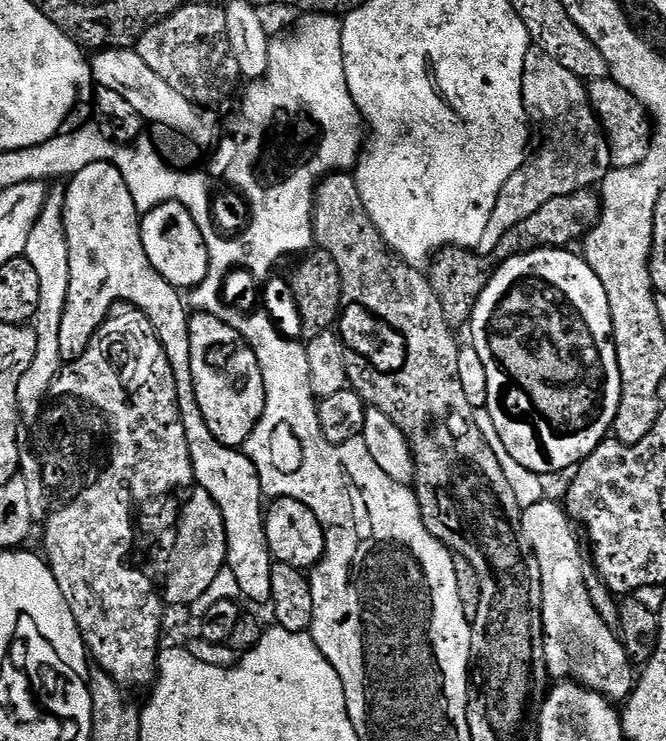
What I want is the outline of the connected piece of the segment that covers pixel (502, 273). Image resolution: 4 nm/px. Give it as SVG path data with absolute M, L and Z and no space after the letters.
M539 248L533 252L521 252L519 256L509 256L503 261L500 269L493 271L488 277L488 284L482 290L478 302L472 311L470 329L472 328L471 347L478 350L478 358L482 358L482 366L486 366L486 394L488 395L488 413L498 429L506 450L526 470L537 472L539 476L551 477L551 472L564 472L575 469L590 455L603 440L609 439L612 423L618 414L618 402L622 398L622 374L618 370L616 344L612 340L612 319L610 318L610 302L606 298L606 286L598 282L598 274L584 261L583 255L576 256L572 250L563 248Z

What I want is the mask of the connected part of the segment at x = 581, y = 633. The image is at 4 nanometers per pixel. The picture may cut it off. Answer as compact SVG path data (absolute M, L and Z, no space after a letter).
M545 498L523 509L520 521L522 534L534 550L534 558L538 558L538 570L542 570L544 661L549 677L560 682L569 680L582 684L613 702L627 701L634 687L634 665L619 635L606 626L602 618L598 618L598 610L594 610L594 602L590 602L590 594L582 578L586 556L580 553L577 529L565 505Z

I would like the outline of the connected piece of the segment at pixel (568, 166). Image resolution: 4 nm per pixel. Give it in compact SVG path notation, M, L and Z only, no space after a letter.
M535 46L529 47L526 54L522 98L525 117L540 127L544 145L533 160L532 157L525 159L522 167L510 174L510 182L502 188L502 194L494 204L494 214L490 214L490 222L486 222L486 230L480 239L478 251L485 258L499 249L502 238L506 238L518 222L542 210L546 202L583 188L595 189L613 167L612 149L608 147L608 138L594 107L589 85L570 74L570 70L558 66L550 54Z

